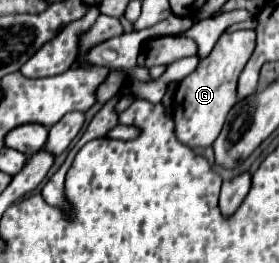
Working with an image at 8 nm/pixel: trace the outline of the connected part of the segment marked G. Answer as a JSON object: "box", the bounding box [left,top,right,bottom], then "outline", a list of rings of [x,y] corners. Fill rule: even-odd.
{"box":[173,29,255,148],"outline":[[[240,29],[224,32],[213,48],[213,52],[199,62],[197,70],[179,82],[173,102],[173,118],[177,138],[191,148],[207,148],[219,136],[227,112],[237,102],[237,78],[245,68],[247,60],[255,50],[255,32]]]}

